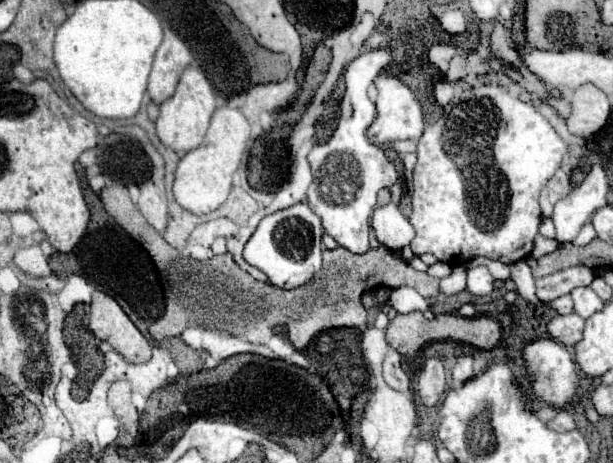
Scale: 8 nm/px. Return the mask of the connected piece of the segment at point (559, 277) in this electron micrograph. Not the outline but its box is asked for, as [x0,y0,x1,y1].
[537,265,595,303]

